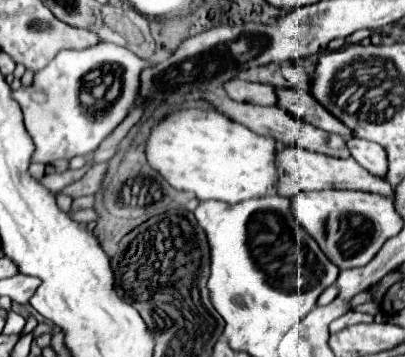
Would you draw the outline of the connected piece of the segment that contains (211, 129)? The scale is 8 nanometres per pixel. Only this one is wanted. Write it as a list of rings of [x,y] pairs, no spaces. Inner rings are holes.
[[[202,109],[172,113],[152,129],[146,145],[148,163],[152,163],[172,187],[190,191],[200,201],[216,199],[224,203],[240,203],[276,193],[274,187],[282,177],[282,169],[276,165],[278,153],[280,145],[274,139],[256,135],[220,111]]]

